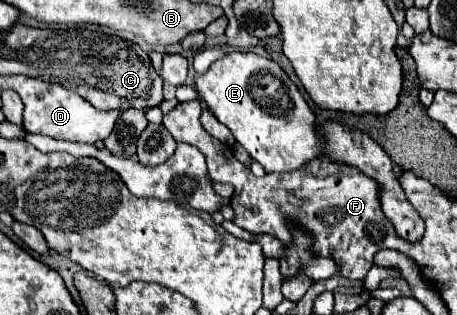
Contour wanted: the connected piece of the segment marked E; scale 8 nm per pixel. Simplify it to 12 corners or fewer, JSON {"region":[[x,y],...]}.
{"region":[[233,51],[193,77],[267,173],[323,159],[275,61]]}

